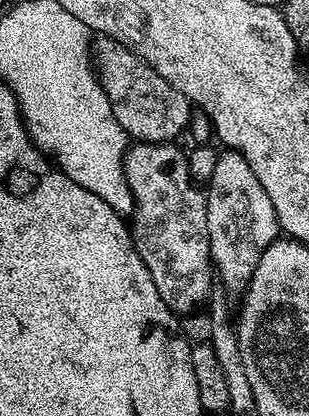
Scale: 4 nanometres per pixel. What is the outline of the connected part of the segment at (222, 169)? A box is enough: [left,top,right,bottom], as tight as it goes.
[205,150,279,294]

